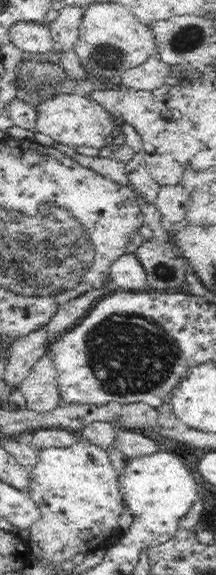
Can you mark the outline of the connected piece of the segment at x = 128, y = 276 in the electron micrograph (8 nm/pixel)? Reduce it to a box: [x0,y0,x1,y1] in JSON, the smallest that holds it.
[110,252,147,291]

